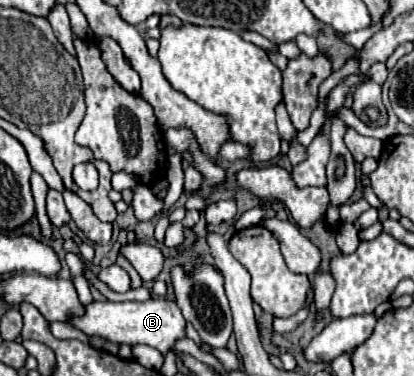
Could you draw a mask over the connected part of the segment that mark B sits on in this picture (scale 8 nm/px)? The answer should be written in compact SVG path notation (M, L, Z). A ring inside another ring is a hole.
M157 297L149 301L123 301L123 303L115 303L107 299L93 301L85 305L83 315L71 315L67 323L89 337L101 337L113 343L127 343L127 345L145 343L159 349L163 355L175 343L175 339L185 335L185 319L179 313L179 307L175 305L175 301L169 301L165 297Z

